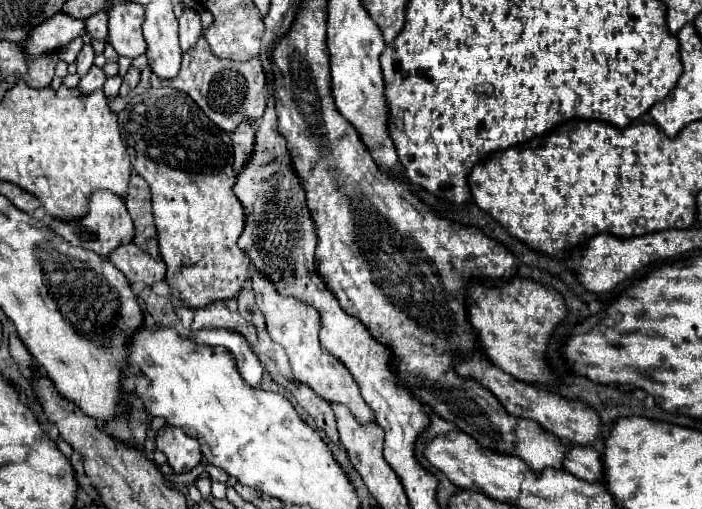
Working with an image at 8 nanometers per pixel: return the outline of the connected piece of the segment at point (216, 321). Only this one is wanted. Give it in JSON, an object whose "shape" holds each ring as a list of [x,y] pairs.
{"shape":[[[210,304],[206,310],[194,310],[192,328],[230,328],[240,332],[248,342],[256,342],[252,322],[246,322],[238,312],[230,312],[224,304]]]}

